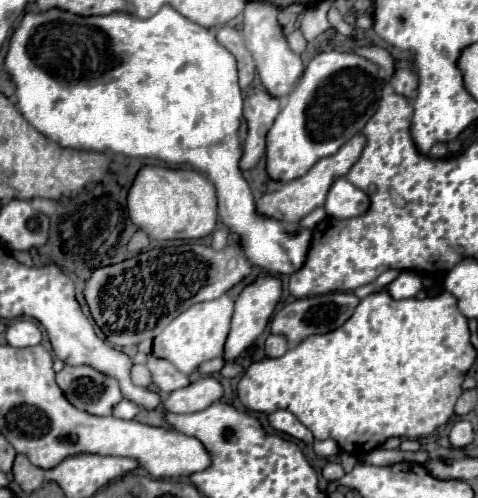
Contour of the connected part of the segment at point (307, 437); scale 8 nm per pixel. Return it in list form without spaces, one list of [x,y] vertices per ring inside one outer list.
[[[275,410],[269,414],[269,424],[277,430],[277,432],[285,432],[297,440],[303,440],[307,444],[313,442],[313,434],[287,410]]]

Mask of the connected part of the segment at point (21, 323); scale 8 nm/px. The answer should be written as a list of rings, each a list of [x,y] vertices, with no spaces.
[[[17,320],[7,328],[5,338],[11,346],[17,346],[17,348],[35,346],[41,342],[41,330],[31,320]]]

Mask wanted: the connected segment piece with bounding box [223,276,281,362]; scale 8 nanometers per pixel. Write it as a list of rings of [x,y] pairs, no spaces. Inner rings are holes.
[[[275,276],[257,278],[253,284],[249,284],[239,294],[239,298],[235,300],[235,314],[233,314],[233,320],[231,320],[231,332],[227,336],[225,350],[223,350],[223,358],[227,362],[233,362],[235,358],[239,358],[253,344],[253,340],[263,334],[263,330],[269,324],[269,318],[275,310],[275,304],[279,302],[279,296],[281,296],[281,280],[275,278]]]

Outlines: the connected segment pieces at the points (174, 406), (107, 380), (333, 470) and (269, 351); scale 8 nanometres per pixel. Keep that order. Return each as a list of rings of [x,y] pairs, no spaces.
[[[203,376],[189,386],[171,392],[169,398],[163,402],[163,412],[173,412],[173,414],[193,414],[199,410],[205,410],[211,406],[215,400],[223,396],[223,388],[219,380],[211,376]]]
[[[65,366],[55,380],[75,408],[95,416],[111,416],[113,406],[123,400],[119,382],[91,366]]]
[[[329,462],[329,464],[325,464],[325,468],[323,468],[323,478],[327,478],[329,482],[331,480],[339,480],[343,476],[343,468],[341,468],[341,464],[337,464],[337,462]]]
[[[269,334],[265,340],[265,354],[267,356],[273,356],[273,358],[283,356],[287,352],[287,348],[289,348],[289,342],[281,334]]]

